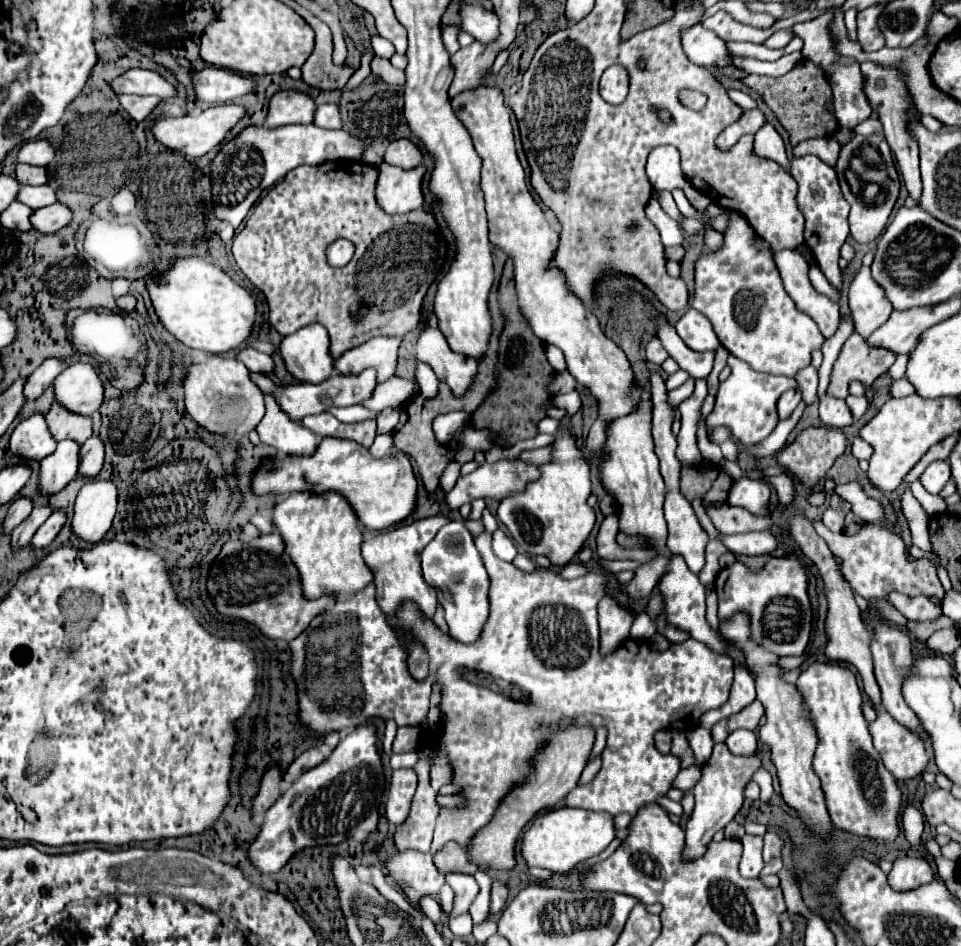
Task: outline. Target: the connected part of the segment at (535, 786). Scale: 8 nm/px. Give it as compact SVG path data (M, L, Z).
M568 725L566 729L550 735L550 749L546 749L546 753L538 757L538 765L534 767L534 781L530 781L526 789L518 789L518 793L510 793L510 797L506 797L506 805L502 805L502 809L498 809L498 813L494 815L494 821L490 821L490 825L486 825L486 829L482 829L482 833L478 833L478 837L470 841L468 849L458 847L454 843L446 845L446 849L442 849L434 857L436 867L442 873L458 871L458 873L468 873L468 875L474 875L478 869L488 869L488 871L490 869L512 869L516 865L514 845L522 829L540 811L558 807L560 801L576 787L580 773L586 767L592 745L594 745L594 729L590 727Z

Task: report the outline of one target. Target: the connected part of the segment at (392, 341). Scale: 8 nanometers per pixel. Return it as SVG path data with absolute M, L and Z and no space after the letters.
M376 337L336 359L336 371L340 373L360 373L362 369L376 367L378 383L394 377L398 363L398 347L402 337Z

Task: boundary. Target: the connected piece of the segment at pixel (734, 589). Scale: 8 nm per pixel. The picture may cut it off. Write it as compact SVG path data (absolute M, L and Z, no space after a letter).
M770 557L766 565L758 571L748 569L744 563L734 563L732 567L722 569L716 575L714 589L718 593L718 617L726 619L734 615L736 611L746 611L750 613L752 619L752 637L758 641L762 647L770 649L772 653L784 657L784 655L802 655L810 643L810 633L812 633L812 605L810 605L810 595L808 595L808 575L806 567L796 559L796 557Z

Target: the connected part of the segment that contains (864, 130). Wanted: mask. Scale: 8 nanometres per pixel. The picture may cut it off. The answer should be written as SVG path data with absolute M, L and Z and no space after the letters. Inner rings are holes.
M868 118L857 125L853 130L858 135L870 136L883 131L883 127L878 119Z

